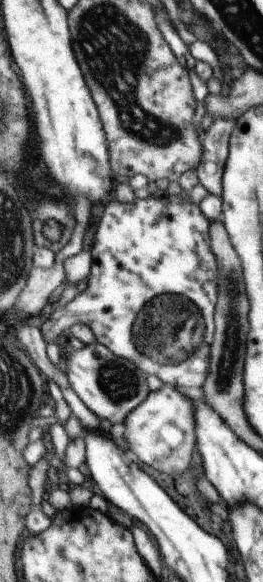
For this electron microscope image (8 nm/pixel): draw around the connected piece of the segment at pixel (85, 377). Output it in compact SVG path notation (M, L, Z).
M98 341L85 345L82 350L70 352L66 357L68 378L72 388L78 392L84 404L95 412L103 421L112 424L124 424L128 416L144 404L150 396L146 382L147 374L135 362L115 355L107 346Z

